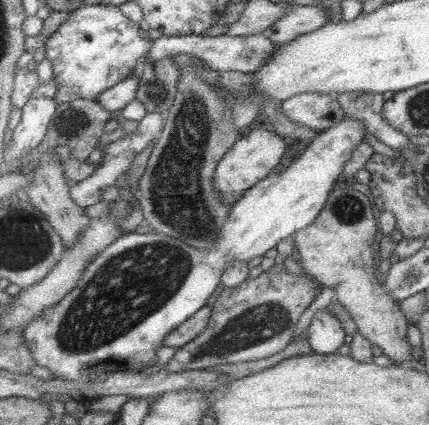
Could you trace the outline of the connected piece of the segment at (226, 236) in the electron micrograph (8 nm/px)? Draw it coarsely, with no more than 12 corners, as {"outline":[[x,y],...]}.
{"outline":[[366,124],[244,193],[209,250],[121,236],[24,328],[54,379],[158,360],[226,265],[317,220]]}

